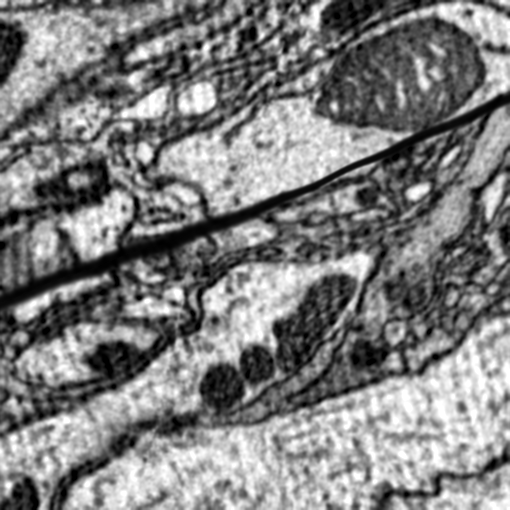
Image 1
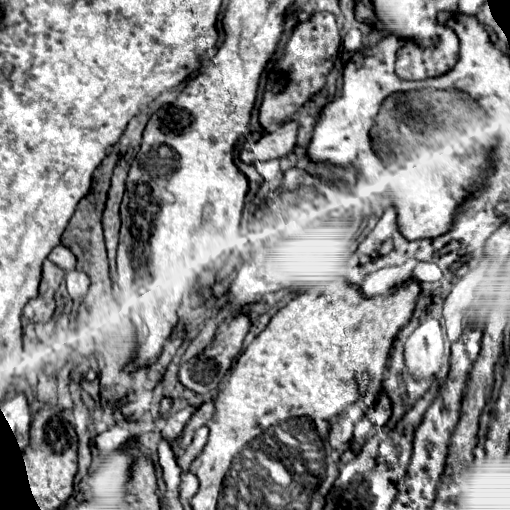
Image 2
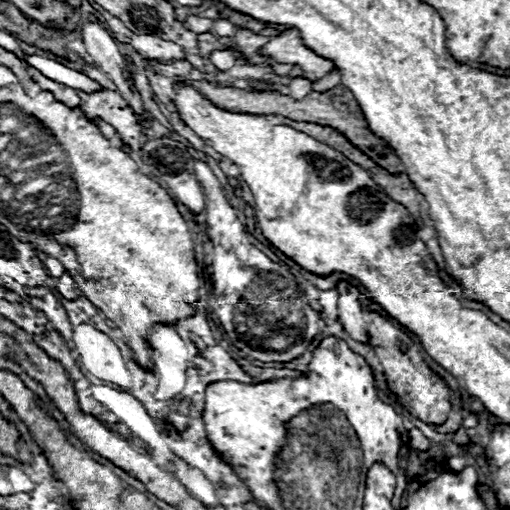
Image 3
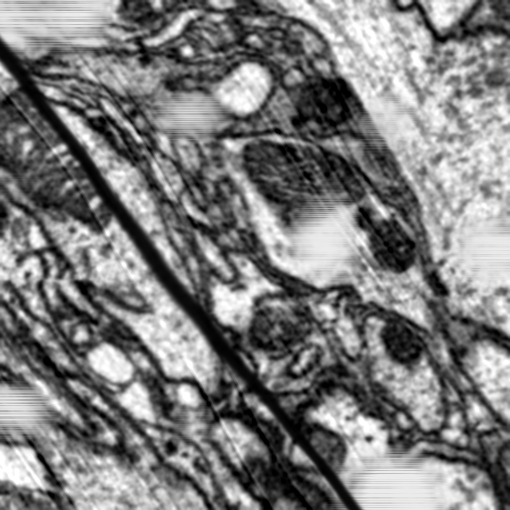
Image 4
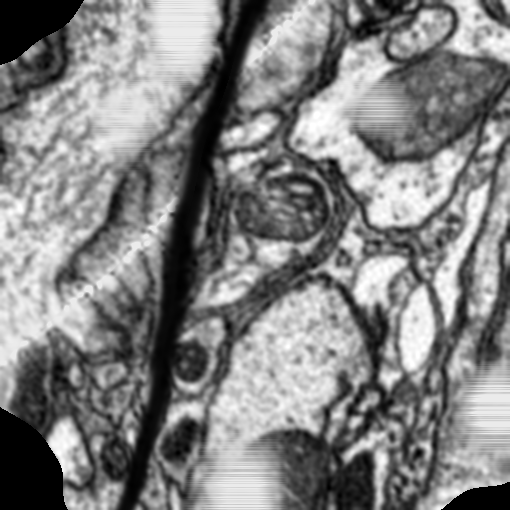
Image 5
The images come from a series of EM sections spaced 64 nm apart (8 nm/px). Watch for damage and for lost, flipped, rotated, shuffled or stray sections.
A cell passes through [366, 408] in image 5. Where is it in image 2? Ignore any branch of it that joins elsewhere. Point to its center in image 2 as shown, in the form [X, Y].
[379, 414]

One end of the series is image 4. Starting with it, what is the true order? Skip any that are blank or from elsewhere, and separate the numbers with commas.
4, 1, 2, 3, 5

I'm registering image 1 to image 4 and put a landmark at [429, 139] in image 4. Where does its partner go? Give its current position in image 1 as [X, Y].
[298, 452]

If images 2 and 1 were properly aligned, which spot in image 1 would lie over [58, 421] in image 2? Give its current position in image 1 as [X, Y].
[506, 234]

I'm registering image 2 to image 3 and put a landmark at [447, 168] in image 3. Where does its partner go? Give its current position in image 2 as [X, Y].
[95, 113]

